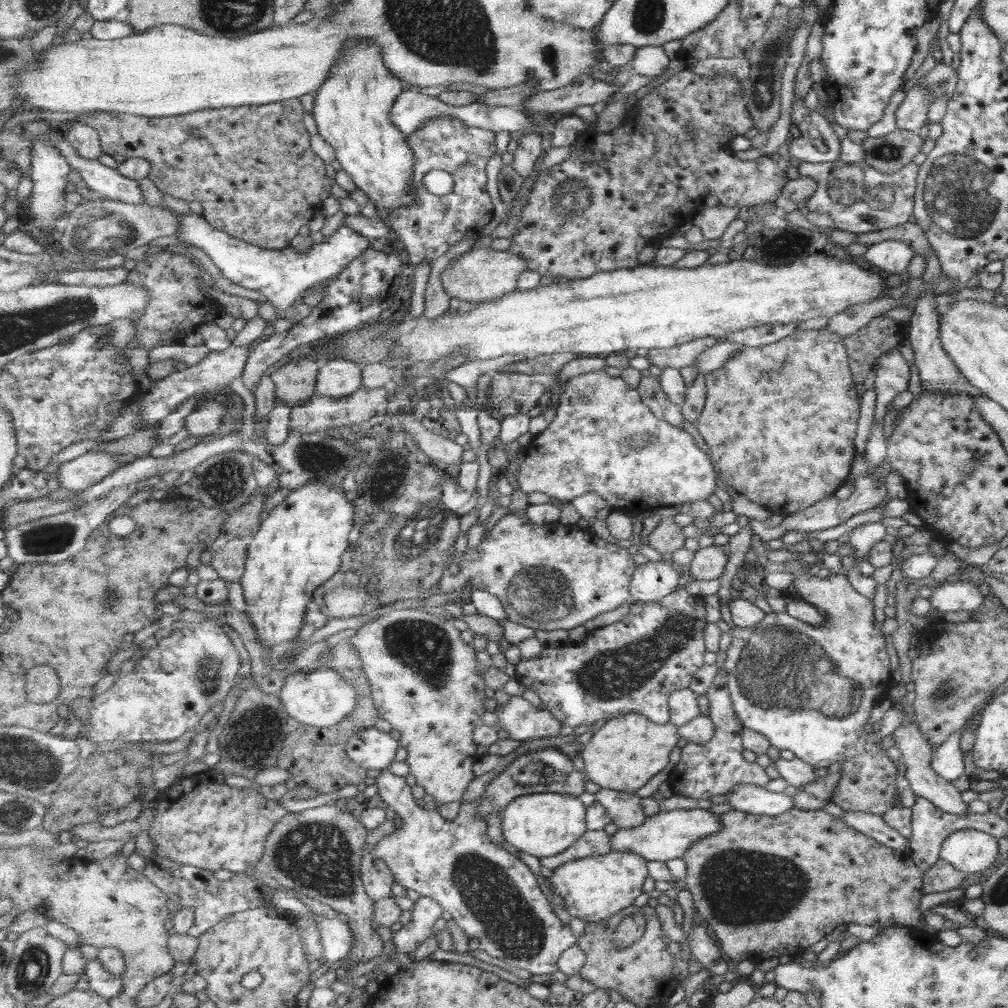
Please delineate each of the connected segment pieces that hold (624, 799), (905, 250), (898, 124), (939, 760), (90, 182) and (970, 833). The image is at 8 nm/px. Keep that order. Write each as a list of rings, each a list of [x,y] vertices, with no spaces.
[[[600,788],[596,793],[596,801],[602,804],[612,817],[612,823],[619,828],[634,828],[646,820],[640,798],[635,793]]]
[[[884,240],[870,244],[861,256],[869,265],[887,274],[902,275],[913,255],[913,250],[907,244],[895,240]]]
[[[919,81],[904,94],[903,100],[894,111],[895,127],[907,131],[917,130],[927,123],[927,90],[921,88]]]
[[[963,730],[951,732],[951,736],[943,740],[937,748],[932,749],[932,770],[945,781],[953,782],[961,777],[964,772],[960,742]]]
[[[68,140],[55,144],[55,148],[67,157],[71,168],[81,174],[82,184],[93,190],[97,197],[104,195],[107,199],[115,201],[145,205],[145,196],[139,181],[123,176],[117,168],[109,168],[97,159],[83,158]]]
[[[969,828],[957,830],[942,841],[938,858],[963,874],[981,874],[1000,859],[996,838]]]

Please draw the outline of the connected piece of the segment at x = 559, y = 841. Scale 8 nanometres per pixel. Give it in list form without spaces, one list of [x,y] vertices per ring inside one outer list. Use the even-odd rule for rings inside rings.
[[[536,793],[513,800],[503,814],[503,837],[519,851],[538,858],[565,852],[588,832],[587,810],[579,798],[558,793]]]

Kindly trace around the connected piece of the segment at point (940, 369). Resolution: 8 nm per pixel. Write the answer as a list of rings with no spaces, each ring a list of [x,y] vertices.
[[[933,250],[924,257],[924,261],[927,266],[923,275],[919,278],[922,278],[922,280],[926,282],[926,288],[918,297],[918,300],[915,301],[913,315],[908,321],[909,330],[907,330],[906,338],[913,351],[913,360],[917,367],[919,380],[921,380],[921,388],[922,390],[925,390],[925,392],[931,392],[931,394],[943,394],[943,392],[959,394],[959,392],[965,392],[970,396],[982,396],[983,394],[981,394],[977,388],[971,386],[967,382],[967,379],[965,379],[965,377],[957,370],[953,361],[947,357],[946,353],[941,349],[938,338],[938,312],[940,309],[936,309],[932,303],[932,298],[936,295],[932,292],[932,287],[930,286],[930,280],[940,272],[940,267]]]

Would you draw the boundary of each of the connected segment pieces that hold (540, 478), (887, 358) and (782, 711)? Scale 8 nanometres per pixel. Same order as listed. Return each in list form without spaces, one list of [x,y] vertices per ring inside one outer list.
[[[597,370],[597,372],[589,372],[589,374],[581,374],[581,376],[575,376],[571,378],[567,384],[565,384],[565,390],[559,398],[561,408],[556,408],[558,412],[554,422],[547,427],[541,434],[532,437],[532,441],[525,447],[525,460],[518,467],[518,484],[520,490],[523,493],[530,492],[543,492],[549,497],[558,500],[570,500],[583,494],[599,494],[607,500],[609,508],[614,510],[623,510],[627,514],[641,516],[645,512],[651,512],[651,510],[667,508],[674,504],[683,504],[686,502],[697,502],[697,500],[703,500],[703,498],[709,498],[713,494],[713,490],[717,488],[717,473],[714,471],[714,465],[709,462],[710,458],[707,458],[707,454],[703,454],[703,450],[697,446],[695,438],[687,432],[687,430],[677,427],[677,425],[670,424],[665,420],[660,420],[649,409],[647,404],[643,403],[641,398],[641,392],[639,390],[631,388],[627,384],[626,380],[623,380],[620,376],[609,376],[604,370]]]
[[[895,348],[877,357],[872,370],[876,398],[872,420],[883,422],[884,413],[887,411],[886,405],[891,403],[892,398],[895,398],[899,392],[907,390],[909,367]]]
[[[804,572],[793,573],[794,579],[789,589],[793,590],[793,595],[811,605],[817,610],[824,610],[827,616],[823,617],[823,621],[819,625],[807,624],[795,617],[786,615],[784,612],[771,611],[750,627],[734,627],[729,631],[731,641],[726,649],[724,667],[726,671],[726,688],[729,690],[730,700],[733,702],[735,716],[742,721],[742,725],[762,734],[773,748],[779,750],[789,750],[795,758],[799,758],[802,762],[809,764],[815,768],[827,768],[839,759],[845,759],[840,767],[842,775],[837,786],[833,789],[831,801],[837,804],[842,810],[850,812],[871,812],[875,815],[883,815],[885,810],[893,807],[893,793],[895,788],[895,772],[896,767],[893,762],[885,755],[885,750],[880,749],[879,742],[881,736],[875,731],[867,734],[864,730],[864,724],[869,717],[870,710],[877,706],[884,698],[892,686],[891,673],[889,671],[889,655],[885,650],[884,636],[876,625],[873,618],[872,600],[867,598],[865,594],[858,593],[851,587],[847,577],[841,573],[830,574],[825,578],[811,576]]]

